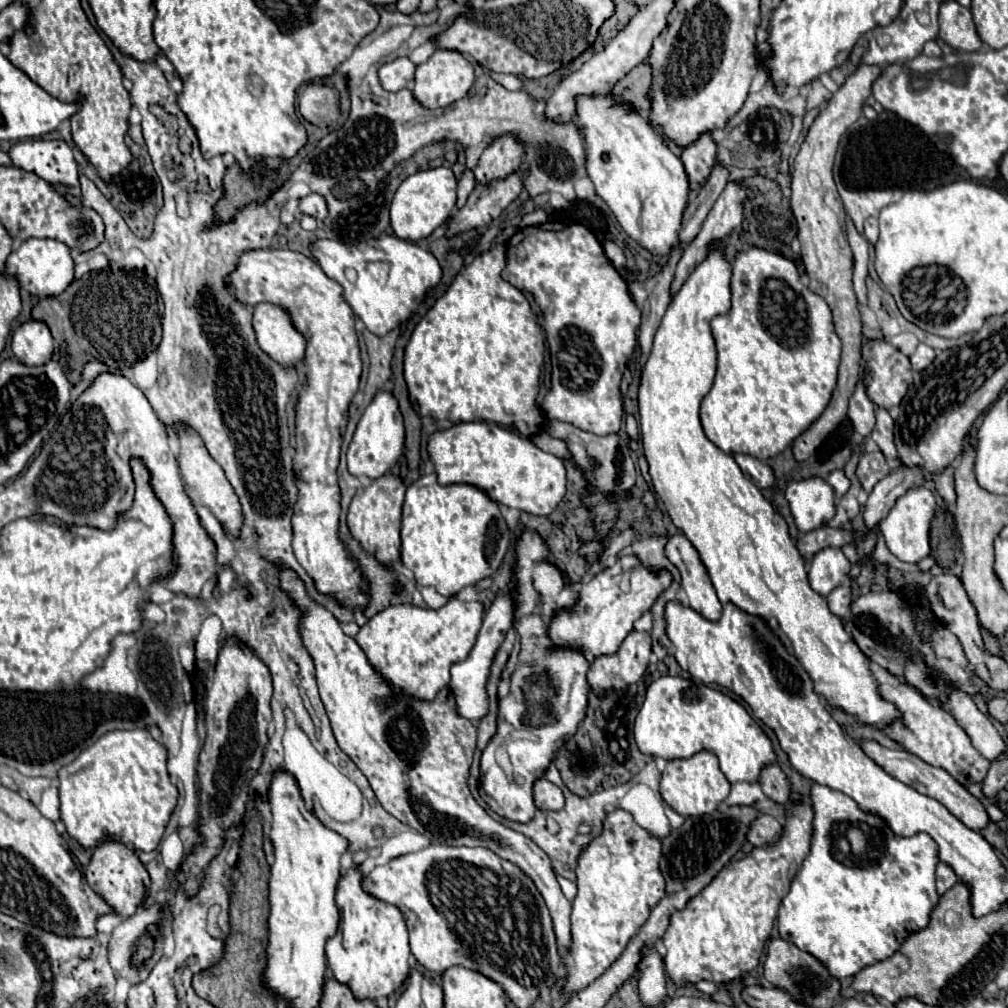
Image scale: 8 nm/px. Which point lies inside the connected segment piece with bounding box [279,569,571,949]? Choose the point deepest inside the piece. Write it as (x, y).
(416, 754)

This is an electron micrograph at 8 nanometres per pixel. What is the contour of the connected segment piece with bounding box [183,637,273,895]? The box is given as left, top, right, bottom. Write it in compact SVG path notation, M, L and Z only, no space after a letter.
M229 637L219 651L213 679L203 705L207 739L199 755L197 773L201 817L205 819L205 825L201 825L205 841L203 847L195 849L183 865L183 873L187 875L187 881L183 883L185 895L197 893L203 879L203 869L223 845L223 831L243 819L245 805L249 801L249 781L261 765L263 747L267 743L267 725L271 721L271 693L273 683L267 665L263 665L263 661L255 657L249 645L243 645L243 641L239 641L237 637Z

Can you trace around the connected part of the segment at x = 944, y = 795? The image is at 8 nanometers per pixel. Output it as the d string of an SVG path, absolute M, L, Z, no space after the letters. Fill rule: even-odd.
M869 739L863 741L861 749L863 749L881 769L885 769L889 775L893 775L893 777L899 779L901 783L905 783L905 785L917 789L917 791L923 793L923 795L929 795L929 797L937 799L937 801L939 801L941 805L945 805L959 821L963 821L969 829L981 831L981 829L985 829L985 827L989 825L991 819L989 819L985 807L981 805L981 801L979 801L977 797L973 797L961 783L957 783L945 769L931 767L929 763L925 763L923 759L915 757L915 755L909 753L909 751L891 749L891 747L885 747L885 745L881 745L881 743L877 743L877 741L869 741Z

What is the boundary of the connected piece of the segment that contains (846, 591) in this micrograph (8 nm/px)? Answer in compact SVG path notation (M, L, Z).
M849 583L839 585L839 587L833 589L831 595L827 597L829 609L831 609L835 615L839 615L839 617L847 617L847 615L849 615L851 601L853 601L853 595L851 595L851 585L849 585Z

